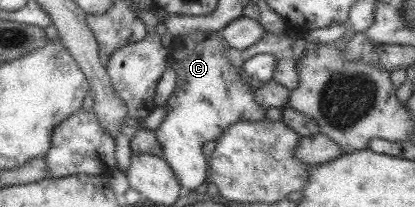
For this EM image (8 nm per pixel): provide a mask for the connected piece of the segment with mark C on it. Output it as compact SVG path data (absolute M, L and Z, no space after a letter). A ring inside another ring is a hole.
M196 30L188 36L174 38L169 46L167 66L176 73L176 83L164 105L166 117L153 131L160 143L162 158L182 188L194 190L208 181L208 164L201 151L203 142L215 141L226 127L238 121L265 119L266 109L254 100L255 88L238 77L236 69L222 53L222 45L220 32Z

